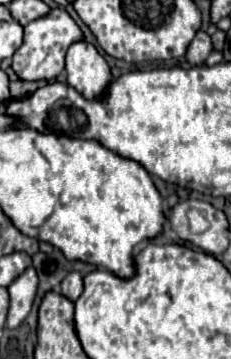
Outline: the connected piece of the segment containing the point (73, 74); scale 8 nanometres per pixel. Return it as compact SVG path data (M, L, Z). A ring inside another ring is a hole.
M75 42L67 50L67 82L87 100L105 96L105 88L113 82L109 64L89 42Z

